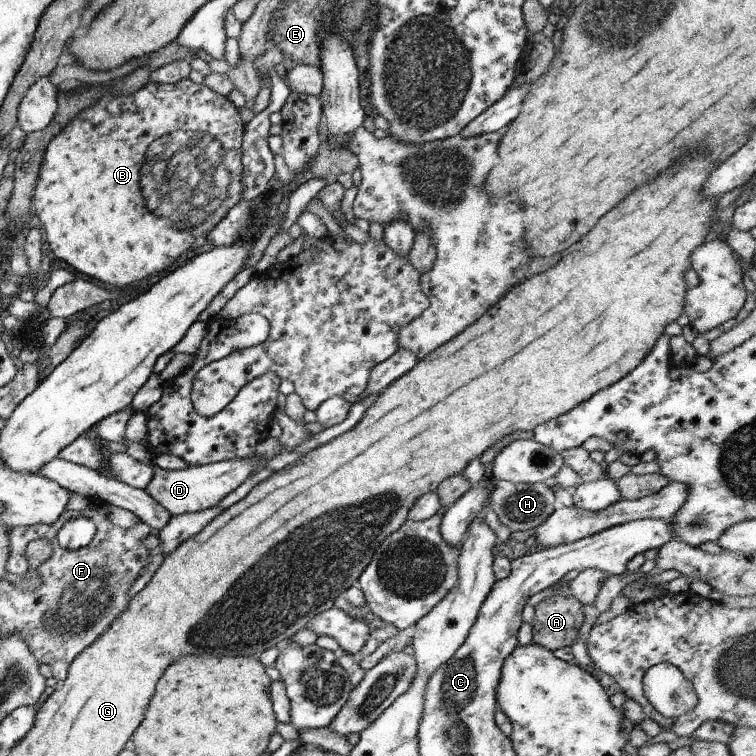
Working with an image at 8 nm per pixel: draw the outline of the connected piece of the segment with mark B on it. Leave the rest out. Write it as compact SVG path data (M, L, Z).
M183 78L174 84L147 82L143 88L129 96L101 96L91 107L81 110L60 132L51 138L45 148L42 166L39 168L35 188L31 196L34 221L39 224L46 250L53 260L67 263L73 270L89 276L95 282L109 284L116 289L138 284L150 276L171 266L179 256L192 250L197 238L206 238L211 228L227 216L227 212L241 200L241 142L243 142L245 124L239 112L227 97L220 96L201 84L195 84L189 78Z

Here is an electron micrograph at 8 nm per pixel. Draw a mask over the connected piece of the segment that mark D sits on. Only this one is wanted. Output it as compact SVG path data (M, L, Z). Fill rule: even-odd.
M253 454L247 458L221 460L200 466L189 466L182 470L161 470L152 464L153 476L151 476L151 481L144 490L157 504L161 504L170 516L198 512L216 506L221 499L249 478L251 472L254 472L259 465L266 466L269 460L271 458L265 460Z

